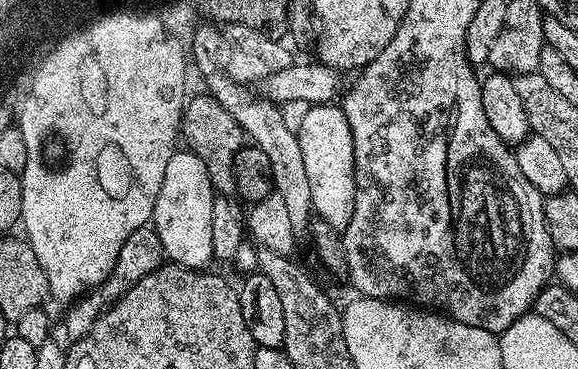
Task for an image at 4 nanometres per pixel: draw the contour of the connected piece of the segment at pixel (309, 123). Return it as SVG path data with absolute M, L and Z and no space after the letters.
M311 105L304 124L297 130L300 153L304 155L304 169L308 171L308 184L312 188L313 213L332 224L332 228L344 231L348 220L352 220L352 208L356 200L356 180L354 179L354 149L352 148L352 128L344 116L341 105Z

